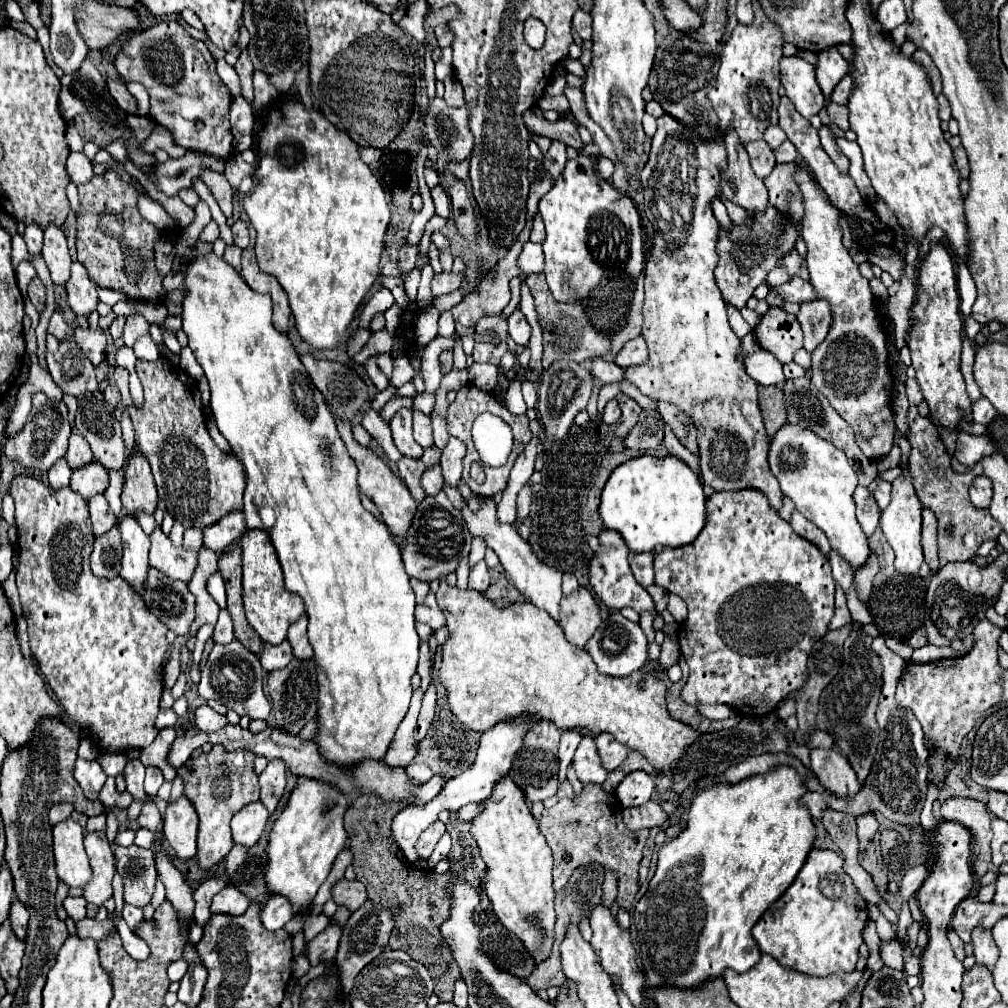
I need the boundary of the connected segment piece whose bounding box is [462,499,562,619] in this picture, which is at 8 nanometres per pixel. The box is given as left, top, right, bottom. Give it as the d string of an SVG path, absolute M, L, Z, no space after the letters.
M492 499L482 501L478 511L470 511L470 507L462 505L462 517L472 533L472 537L480 537L490 549L496 551L504 571L512 579L512 583L518 587L520 593L526 595L536 607L548 611L554 619L558 619L560 613L560 599L562 599L562 571L558 567L550 567L536 559L536 555L530 551L530 545L518 535L514 525L500 523L496 517L496 503Z

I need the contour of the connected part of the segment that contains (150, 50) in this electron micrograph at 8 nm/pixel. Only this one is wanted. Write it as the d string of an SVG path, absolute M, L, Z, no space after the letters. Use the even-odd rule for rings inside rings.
M164 21L134 31L122 43L122 49L114 59L114 67L126 83L136 81L146 87L150 95L148 117L166 127L180 147L228 159L234 139L228 121L232 97L216 75L214 65L216 61L208 47L202 41L192 39L178 21ZM196 123L202 123L202 129L198 129Z

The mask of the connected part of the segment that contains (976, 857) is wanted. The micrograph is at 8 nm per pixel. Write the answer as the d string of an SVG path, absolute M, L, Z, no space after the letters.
M950 797L942 803L942 817L958 821L972 833L972 867L974 877L980 879L990 869L990 839L992 815L984 803L968 797Z

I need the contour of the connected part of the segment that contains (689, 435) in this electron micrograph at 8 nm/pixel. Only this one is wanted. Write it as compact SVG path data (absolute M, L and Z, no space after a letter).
M658 403L658 411L664 419L664 423L674 431L674 435L678 437L678 441L682 441L682 445L686 449L690 449L690 453L698 453L698 443L696 443L696 427L690 421L690 417L686 413L682 413L676 405L672 403Z

